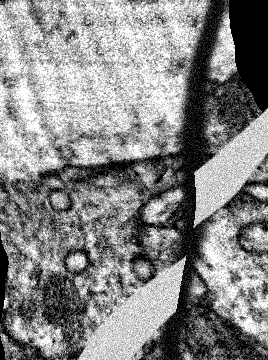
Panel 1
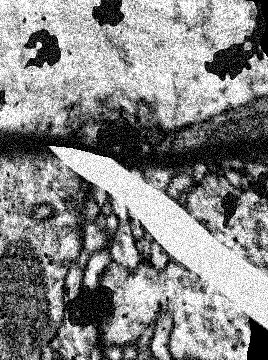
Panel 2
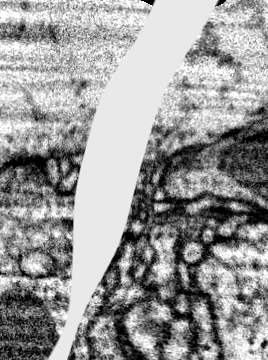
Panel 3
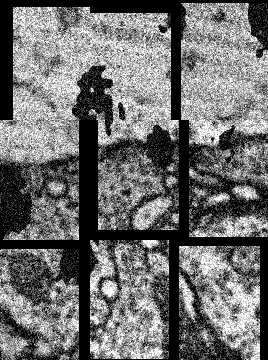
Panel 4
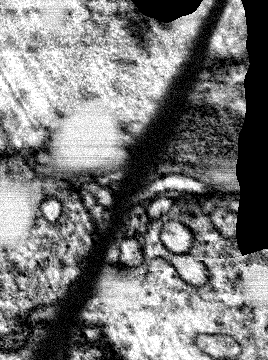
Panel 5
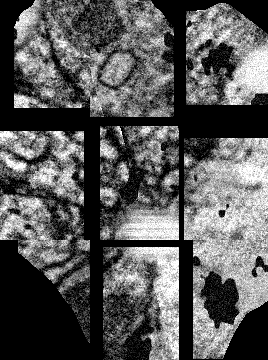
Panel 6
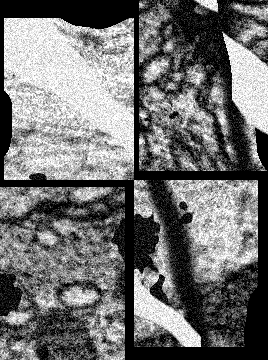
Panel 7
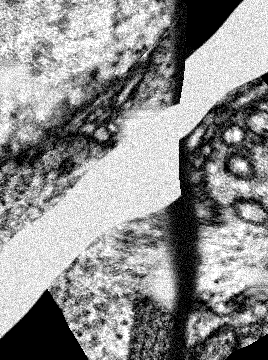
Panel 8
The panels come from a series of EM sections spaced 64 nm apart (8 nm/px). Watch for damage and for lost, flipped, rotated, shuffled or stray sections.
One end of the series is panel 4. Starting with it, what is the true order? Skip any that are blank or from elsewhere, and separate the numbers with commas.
4, 1, 7, 6, 3, 2, 8, 5

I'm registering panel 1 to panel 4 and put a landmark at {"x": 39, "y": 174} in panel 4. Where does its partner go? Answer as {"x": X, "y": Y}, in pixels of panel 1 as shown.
{"x": 43, "y": 195}

